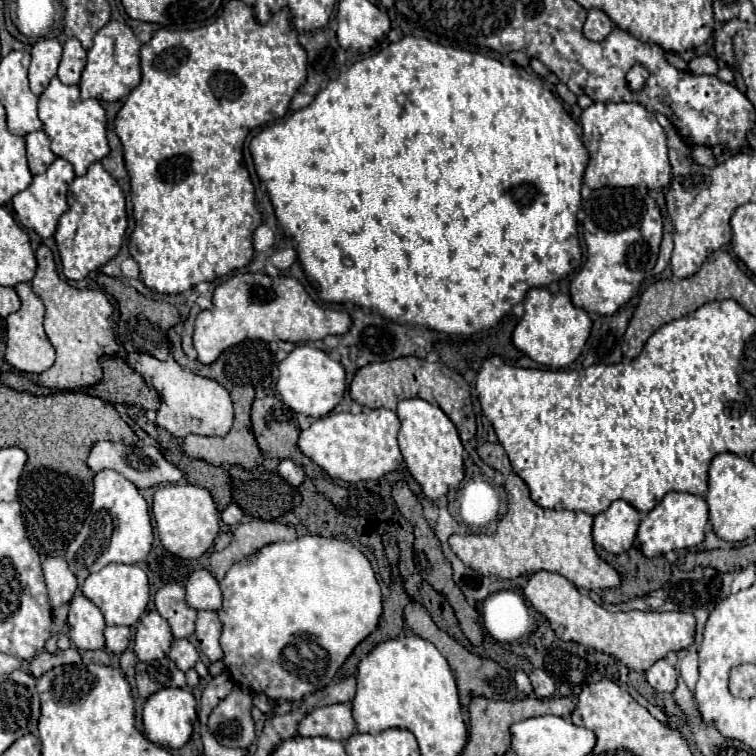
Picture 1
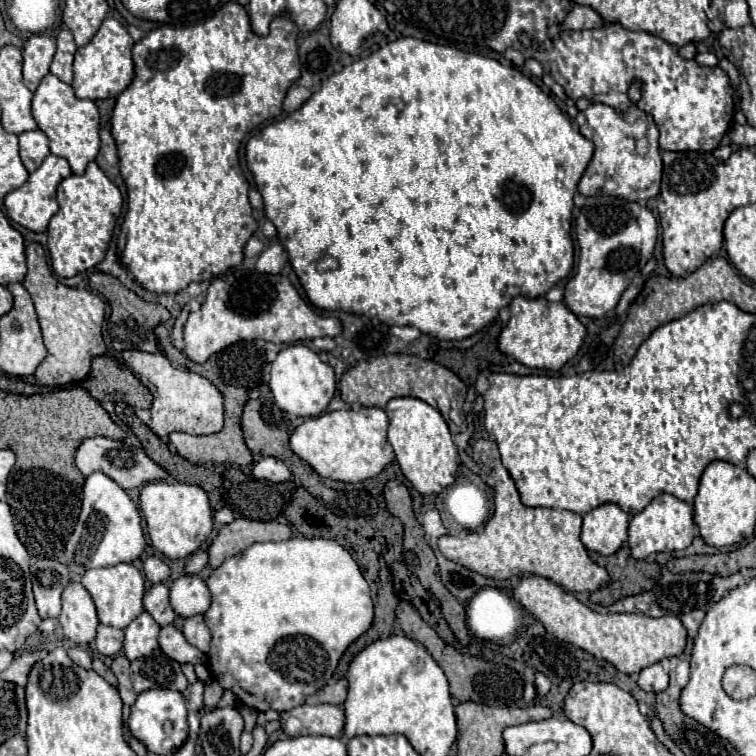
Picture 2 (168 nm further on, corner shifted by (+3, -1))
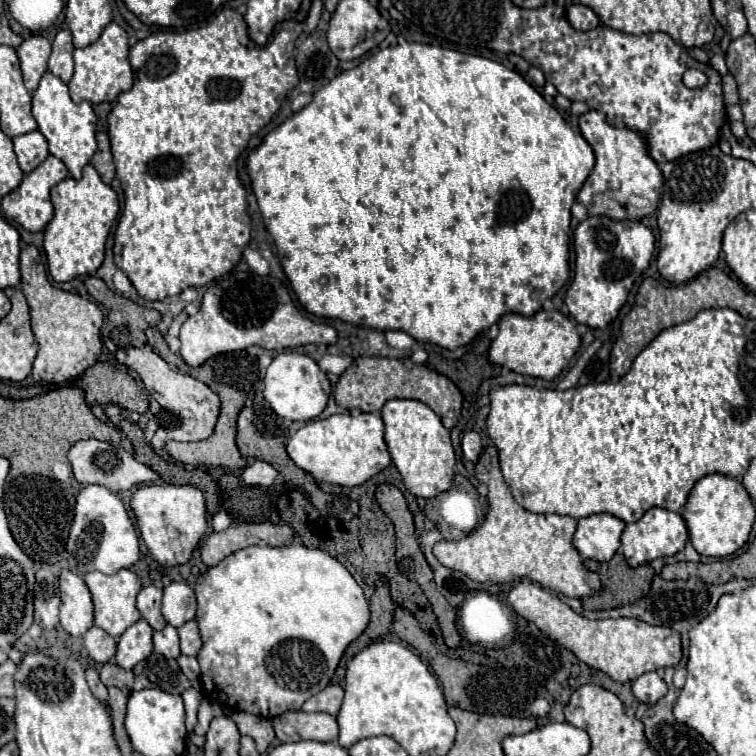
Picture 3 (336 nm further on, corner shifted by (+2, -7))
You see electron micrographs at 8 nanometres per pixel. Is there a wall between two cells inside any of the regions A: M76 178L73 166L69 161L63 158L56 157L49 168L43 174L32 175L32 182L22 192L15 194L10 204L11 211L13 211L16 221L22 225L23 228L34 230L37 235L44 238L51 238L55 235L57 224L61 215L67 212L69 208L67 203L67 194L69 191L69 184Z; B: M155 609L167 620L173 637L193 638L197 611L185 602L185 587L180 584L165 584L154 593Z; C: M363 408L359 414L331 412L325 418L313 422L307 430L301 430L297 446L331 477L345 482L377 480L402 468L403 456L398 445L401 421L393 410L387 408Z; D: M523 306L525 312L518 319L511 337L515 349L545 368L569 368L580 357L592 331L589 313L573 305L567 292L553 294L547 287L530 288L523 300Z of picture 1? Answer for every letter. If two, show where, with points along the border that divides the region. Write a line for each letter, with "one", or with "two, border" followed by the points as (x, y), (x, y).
A: one
B: one
C: one
D: one

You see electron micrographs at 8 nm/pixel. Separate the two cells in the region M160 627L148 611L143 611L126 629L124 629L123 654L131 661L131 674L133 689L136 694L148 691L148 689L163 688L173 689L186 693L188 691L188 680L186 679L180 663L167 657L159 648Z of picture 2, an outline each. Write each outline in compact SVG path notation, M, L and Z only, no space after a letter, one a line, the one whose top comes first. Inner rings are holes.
M143 611L124 629L123 654L129 661L142 660L159 648L160 627L148 611Z
M156 648L149 657L131 662L131 671L136 694L154 688L173 689L186 693L190 687L180 663L167 657L160 648Z

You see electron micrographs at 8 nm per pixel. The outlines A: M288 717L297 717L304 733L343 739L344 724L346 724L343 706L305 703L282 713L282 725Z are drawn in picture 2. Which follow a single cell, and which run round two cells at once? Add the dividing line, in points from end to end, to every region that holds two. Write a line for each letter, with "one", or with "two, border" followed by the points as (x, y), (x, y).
A: one

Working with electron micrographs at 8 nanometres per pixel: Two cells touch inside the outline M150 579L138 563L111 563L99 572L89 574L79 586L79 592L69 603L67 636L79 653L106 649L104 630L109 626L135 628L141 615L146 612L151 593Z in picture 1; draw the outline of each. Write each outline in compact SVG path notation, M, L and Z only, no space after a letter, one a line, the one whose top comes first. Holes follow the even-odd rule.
M111 563L99 572L89 574L79 586L79 592L87 596L105 617L106 627L129 626L135 628L141 615L146 612L151 593L150 579L138 563Z
M80 592L69 603L67 636L79 653L88 650L106 649L104 630L105 617L101 610Z

